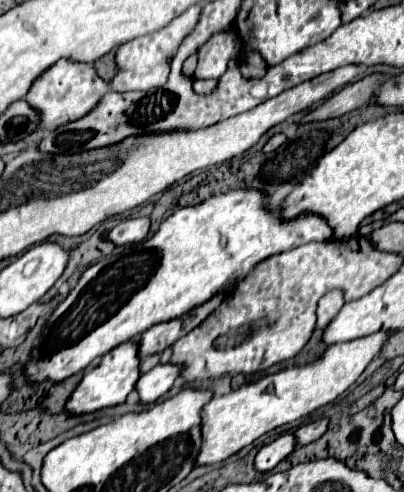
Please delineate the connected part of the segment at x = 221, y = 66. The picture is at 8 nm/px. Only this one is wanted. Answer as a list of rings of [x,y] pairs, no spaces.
[[[234,32],[214,34],[198,50],[197,79],[219,79],[227,71],[227,63],[237,58],[242,48],[241,40]]]

